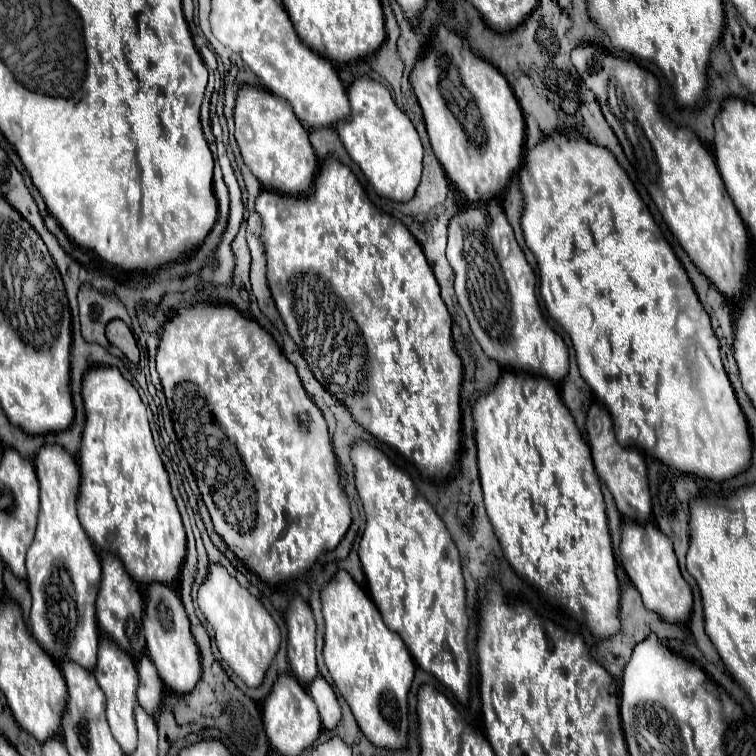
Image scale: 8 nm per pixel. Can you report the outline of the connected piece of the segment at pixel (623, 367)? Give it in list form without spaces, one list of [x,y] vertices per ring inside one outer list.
[[[551,134],[543,142],[539,142],[533,150],[527,152],[527,164],[523,168],[525,174],[519,174],[521,178],[521,192],[525,196],[525,210],[521,216],[521,228],[525,234],[525,242],[529,250],[535,254],[537,268],[539,268],[539,292],[545,302],[545,308],[549,316],[553,316],[563,330],[571,336],[577,364],[581,378],[591,386],[593,394],[605,404],[607,412],[613,416],[613,428],[617,432],[617,440],[621,446],[633,446],[639,448],[651,456],[655,456],[661,464],[669,466],[677,472],[677,476],[701,476],[715,482],[729,480],[743,470],[747,470],[751,462],[751,436],[749,436],[749,424],[745,420],[745,414],[741,412],[741,406],[737,404],[737,396],[733,392],[733,386],[727,378],[727,372],[723,368],[721,356],[719,356],[719,340],[711,328],[709,314],[701,306],[693,284],[673,254],[669,242],[663,238],[661,230],[657,228],[655,220],[651,218],[647,206],[643,204],[641,196],[633,188],[629,176],[619,166],[615,156],[597,144],[591,144],[589,140],[573,134]]]

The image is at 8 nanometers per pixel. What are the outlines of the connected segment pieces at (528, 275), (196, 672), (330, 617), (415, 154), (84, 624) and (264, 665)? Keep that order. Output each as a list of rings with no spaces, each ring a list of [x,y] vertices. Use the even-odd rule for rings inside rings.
[[[495,200],[485,206],[471,206],[467,210],[461,210],[455,214],[455,218],[451,218],[449,238],[447,238],[447,260],[455,272],[457,300],[483,352],[505,368],[529,370],[549,378],[551,382],[557,382],[557,384],[563,382],[569,370],[567,346],[563,338],[547,324],[547,320],[541,314],[541,308],[535,296],[535,274],[513,236],[513,228],[505,218],[503,208]],[[485,214],[491,216],[491,222],[485,220]]]
[[[151,584],[145,598],[145,640],[147,652],[153,660],[167,690],[189,694],[201,678],[201,656],[191,634],[191,624],[179,596],[165,584]]]
[[[339,572],[321,590],[321,598],[325,616],[323,658],[335,688],[347,700],[357,726],[371,744],[391,750],[407,748],[407,694],[413,682],[415,662],[405,642],[395,632],[389,632],[379,610],[347,572]]]
[[[361,76],[351,84],[349,102],[353,108],[351,120],[337,124],[337,132],[347,154],[359,164],[379,196],[399,202],[411,200],[421,180],[423,162],[423,148],[413,122],[393,102],[389,90],[369,76]]]
[[[51,444],[43,446],[35,460],[35,470],[39,478],[39,486],[43,482],[43,508],[39,512],[37,532],[27,552],[27,582],[31,590],[31,612],[29,612],[29,628],[41,648],[59,664],[63,660],[71,660],[85,670],[93,670],[97,664],[97,644],[99,644],[99,626],[95,620],[95,598],[101,580],[101,562],[95,554],[91,540],[85,536],[75,512],[77,502],[77,484],[81,480],[79,468],[69,452],[61,446]]]
[[[221,564],[209,566],[209,576],[197,592],[197,602],[209,626],[215,630],[215,642],[221,658],[247,686],[261,686],[281,642],[279,628],[271,614],[253,594],[249,594],[233,576],[229,576]]]

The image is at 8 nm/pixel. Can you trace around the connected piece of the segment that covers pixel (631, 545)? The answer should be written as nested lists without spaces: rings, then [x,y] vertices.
[[[625,522],[623,534],[621,534],[621,562],[623,568],[633,582],[633,586],[639,590],[645,608],[653,610],[661,616],[661,620],[677,624],[687,622],[693,612],[693,594],[691,586],[681,576],[677,556],[673,552],[673,544],[669,538],[653,524],[637,524],[637,522]]]

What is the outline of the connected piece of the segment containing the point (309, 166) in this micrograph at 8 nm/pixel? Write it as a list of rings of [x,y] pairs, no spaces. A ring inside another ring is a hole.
[[[241,86],[235,102],[235,140],[249,170],[259,178],[263,188],[289,196],[309,192],[317,172],[317,156],[309,142],[309,132],[293,116],[289,104],[265,88]]]

